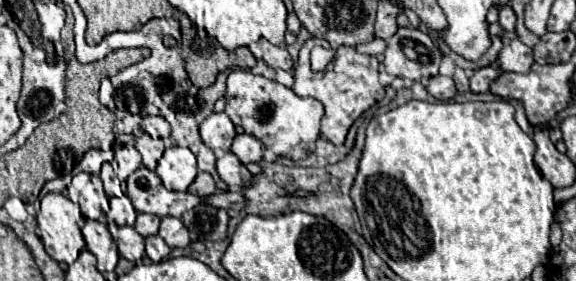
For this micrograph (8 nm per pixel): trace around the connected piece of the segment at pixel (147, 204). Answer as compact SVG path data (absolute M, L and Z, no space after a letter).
M138 167L128 179L128 191L126 195L132 199L132 205L138 213L154 213L158 217L182 217L184 211L200 205L204 199L190 195L190 193L178 193L168 191L160 177L154 171L148 171L146 167Z

